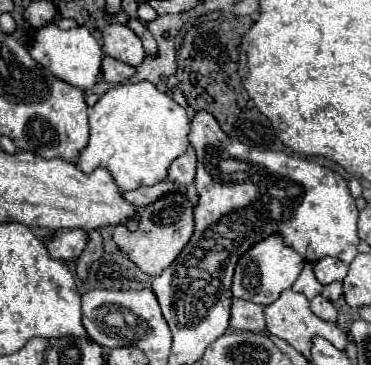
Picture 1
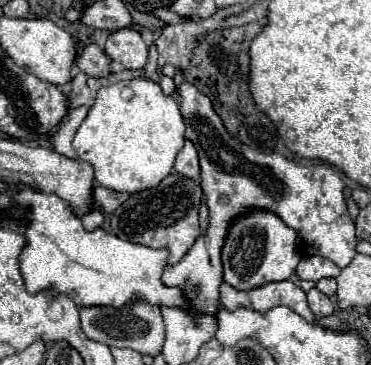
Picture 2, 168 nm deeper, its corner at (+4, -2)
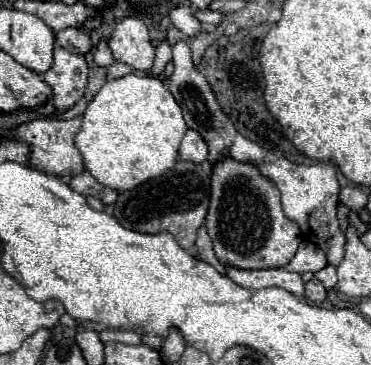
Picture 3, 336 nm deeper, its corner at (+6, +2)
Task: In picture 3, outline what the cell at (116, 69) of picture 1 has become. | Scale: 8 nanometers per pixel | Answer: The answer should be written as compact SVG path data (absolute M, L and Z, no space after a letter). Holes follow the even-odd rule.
M64 28L60 32L54 34L56 44L60 44L62 48L74 52L74 54L86 54L92 48L90 36L86 32L82 32L82 28Z

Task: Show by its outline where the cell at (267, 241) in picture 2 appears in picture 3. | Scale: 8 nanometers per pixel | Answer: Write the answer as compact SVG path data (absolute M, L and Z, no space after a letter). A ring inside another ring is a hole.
M222 158L212 166L212 198L206 230L212 236L218 260L246 270L286 266L302 242L298 224L282 212L276 184L262 176L254 164L232 158Z

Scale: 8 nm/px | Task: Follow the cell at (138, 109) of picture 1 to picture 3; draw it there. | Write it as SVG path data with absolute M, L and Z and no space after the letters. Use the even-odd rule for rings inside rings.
M128 74L124 78L106 80L98 90L82 114L82 128L74 142L86 170L100 184L122 192L168 172L178 160L180 140L186 130L182 108L160 78Z

